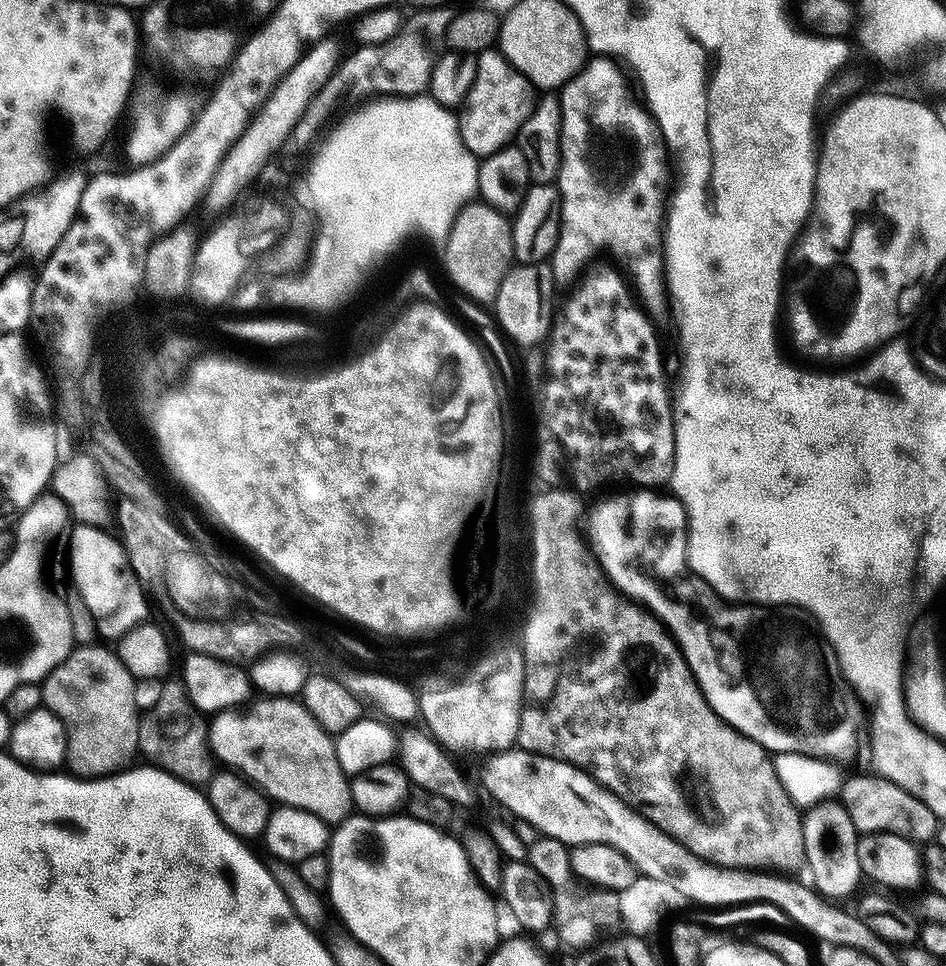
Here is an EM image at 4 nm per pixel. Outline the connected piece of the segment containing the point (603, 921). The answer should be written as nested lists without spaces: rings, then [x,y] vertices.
[[[539,835],[533,843],[527,845],[526,859],[534,866],[552,891],[553,927],[559,938],[568,946],[587,947],[596,934],[619,921],[619,900],[615,892],[607,890],[585,889],[580,894],[573,882],[572,868],[569,865],[569,847],[549,836]]]

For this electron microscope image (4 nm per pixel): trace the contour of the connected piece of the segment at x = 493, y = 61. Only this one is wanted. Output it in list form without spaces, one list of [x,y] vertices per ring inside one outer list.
[[[490,47],[476,56],[474,86],[464,99],[458,112],[460,137],[477,158],[493,156],[498,150],[509,147],[520,132],[522,122],[530,118],[538,99],[537,89],[495,47]]]

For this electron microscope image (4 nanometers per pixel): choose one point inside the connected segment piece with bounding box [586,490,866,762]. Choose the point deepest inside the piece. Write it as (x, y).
(772, 677)

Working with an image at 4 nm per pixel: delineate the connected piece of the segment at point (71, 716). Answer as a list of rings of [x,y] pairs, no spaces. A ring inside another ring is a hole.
[[[100,642],[73,647],[72,653],[42,681],[43,707],[49,708],[68,730],[64,755],[67,771],[86,780],[125,771],[140,751],[142,712],[134,702],[137,679],[122,666],[111,647],[103,646],[108,647]]]

